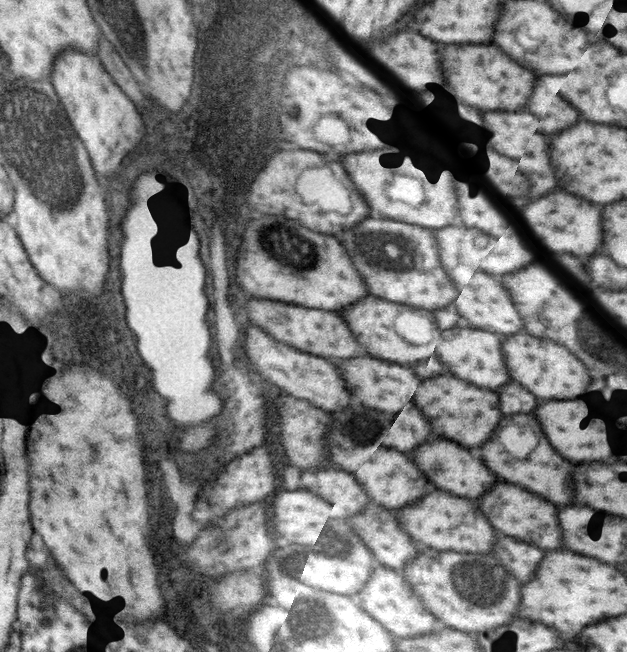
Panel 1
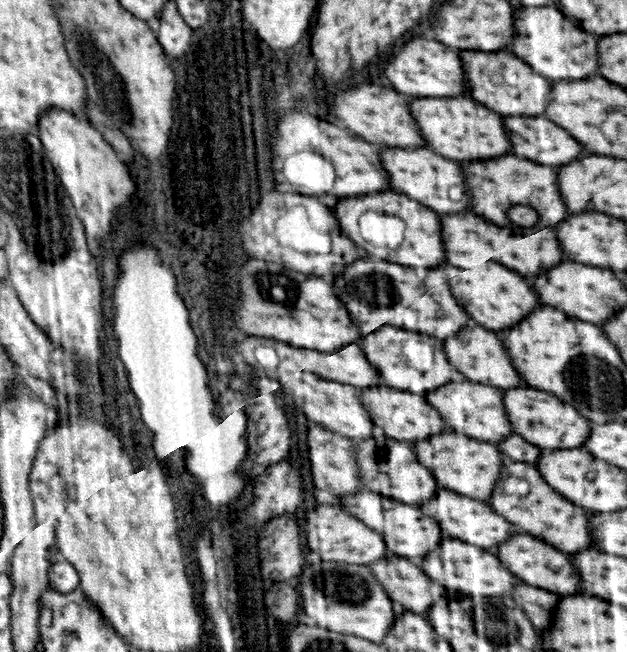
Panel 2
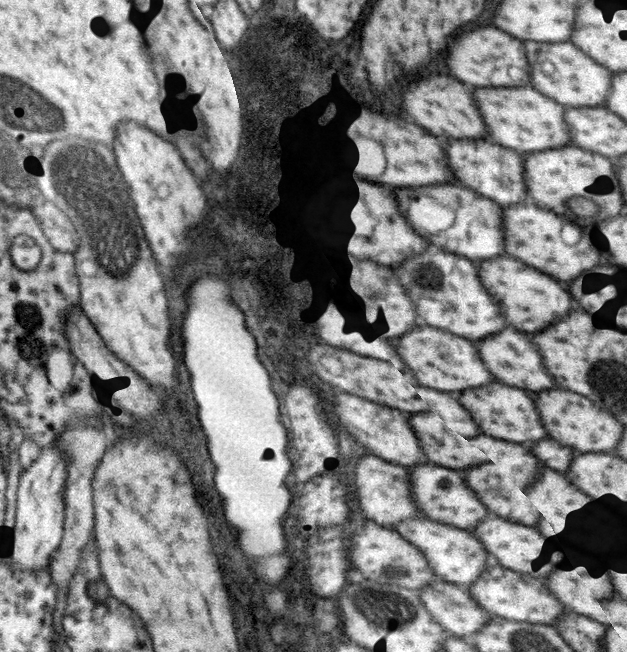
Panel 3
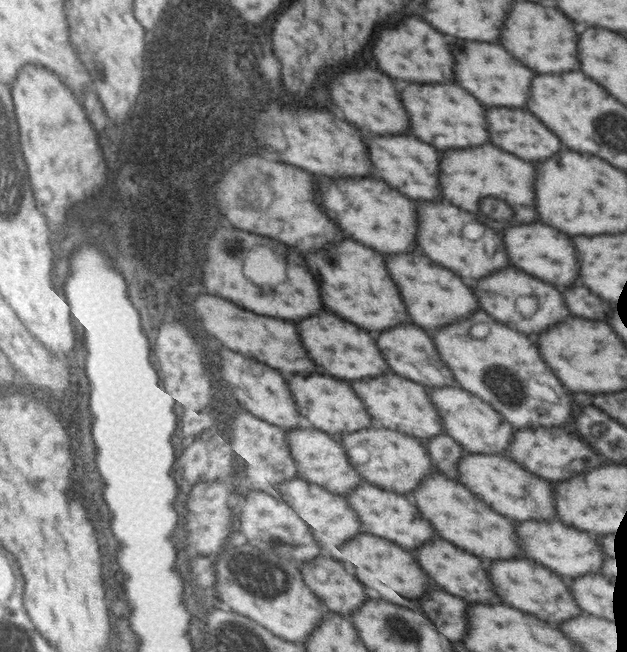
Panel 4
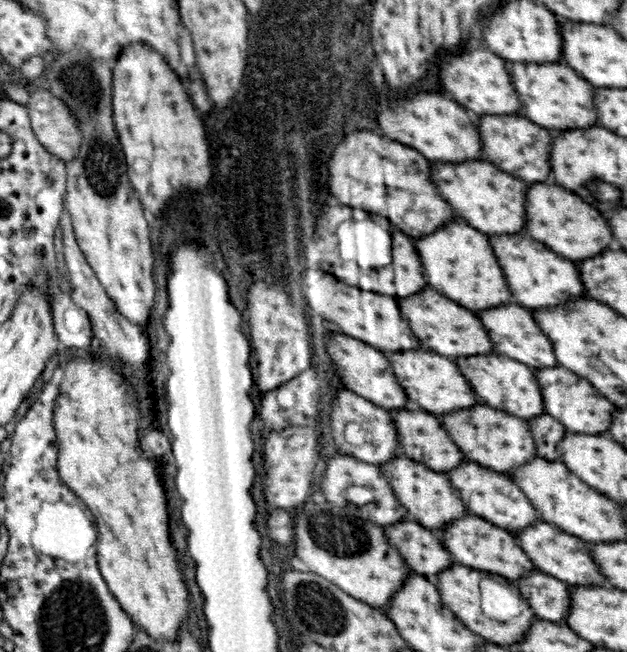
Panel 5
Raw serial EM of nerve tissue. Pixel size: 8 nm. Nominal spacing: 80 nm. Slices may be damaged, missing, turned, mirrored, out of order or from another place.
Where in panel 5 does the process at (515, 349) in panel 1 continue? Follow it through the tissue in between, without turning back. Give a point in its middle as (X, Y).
(573, 403)

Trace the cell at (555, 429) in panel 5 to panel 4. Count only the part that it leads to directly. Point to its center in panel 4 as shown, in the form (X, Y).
(444, 453)

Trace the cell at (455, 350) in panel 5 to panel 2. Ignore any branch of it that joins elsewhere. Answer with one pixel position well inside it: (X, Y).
(384, 349)

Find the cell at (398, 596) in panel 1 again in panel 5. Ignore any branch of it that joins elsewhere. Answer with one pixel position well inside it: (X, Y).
(419, 617)

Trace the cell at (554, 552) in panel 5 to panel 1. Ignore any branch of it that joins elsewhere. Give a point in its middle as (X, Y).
(511, 511)

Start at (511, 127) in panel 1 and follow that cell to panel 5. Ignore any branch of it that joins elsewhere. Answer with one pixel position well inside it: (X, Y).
(623, 113)

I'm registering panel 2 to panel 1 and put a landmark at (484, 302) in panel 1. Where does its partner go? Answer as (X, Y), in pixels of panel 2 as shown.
(471, 355)

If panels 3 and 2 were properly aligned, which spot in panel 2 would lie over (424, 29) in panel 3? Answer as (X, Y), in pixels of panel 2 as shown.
(372, 43)

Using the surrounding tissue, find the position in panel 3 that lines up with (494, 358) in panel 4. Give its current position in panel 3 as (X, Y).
(606, 358)

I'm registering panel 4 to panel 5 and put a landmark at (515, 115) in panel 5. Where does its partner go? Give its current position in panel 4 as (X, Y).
(417, 138)

